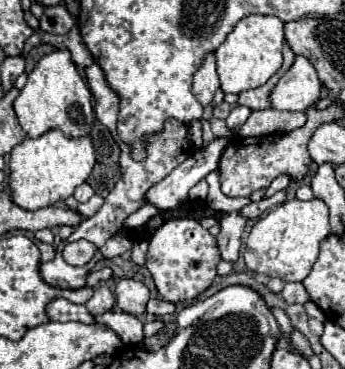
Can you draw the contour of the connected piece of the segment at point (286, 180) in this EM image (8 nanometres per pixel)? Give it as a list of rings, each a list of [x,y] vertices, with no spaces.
[[[281,174],[279,178],[275,178],[275,180],[271,182],[271,186],[269,186],[267,192],[265,192],[265,198],[267,198],[267,196],[273,196],[273,194],[279,192],[279,190],[285,190],[289,184],[291,184],[291,176],[289,176],[289,174]]]

